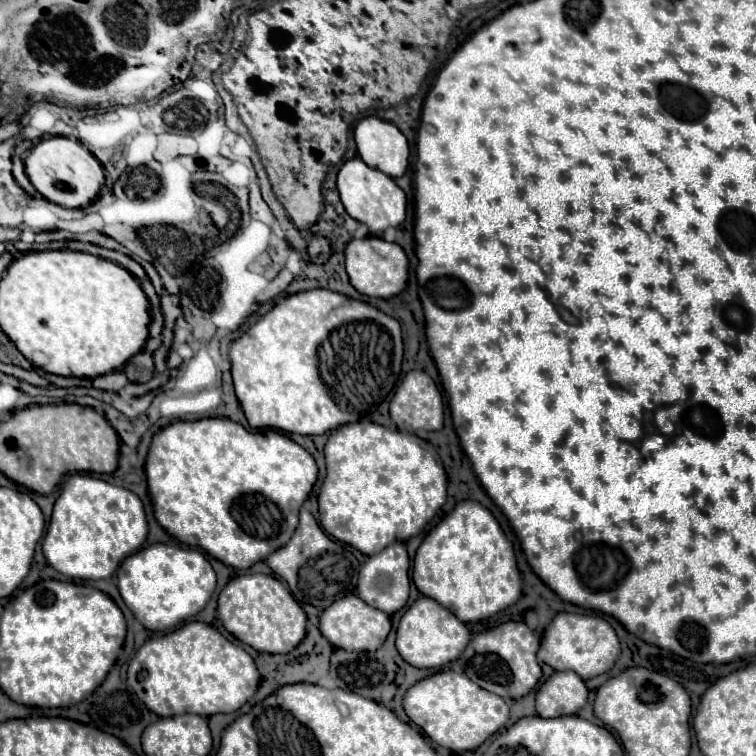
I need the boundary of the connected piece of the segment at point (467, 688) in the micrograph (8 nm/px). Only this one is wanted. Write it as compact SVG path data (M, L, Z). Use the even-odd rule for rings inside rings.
M454 671L434 673L412 685L404 697L404 711L434 743L452 751L478 749L510 717L510 707L502 697L476 687L466 675Z

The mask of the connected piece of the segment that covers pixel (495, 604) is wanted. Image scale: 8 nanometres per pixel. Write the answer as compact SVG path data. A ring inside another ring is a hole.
M478 501L458 503L456 509L424 537L414 557L412 581L422 595L436 599L436 603L448 607L448 611L452 611L464 623L476 623L488 619L498 611L514 605L522 595L522 577L516 567L512 543L506 539L504 531L500 529L492 513Z

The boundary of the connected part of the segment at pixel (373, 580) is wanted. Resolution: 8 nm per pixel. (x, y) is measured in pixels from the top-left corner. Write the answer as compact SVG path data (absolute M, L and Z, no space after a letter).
M392 543L386 549L382 549L378 555L370 557L360 571L360 579L358 579L356 589L358 589L360 599L364 599L364 603L384 611L386 615L392 615L398 609L402 609L408 601L408 589L410 589L408 553L406 553L404 543Z

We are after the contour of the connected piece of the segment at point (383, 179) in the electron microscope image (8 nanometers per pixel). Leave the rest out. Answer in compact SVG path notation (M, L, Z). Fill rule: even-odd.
M360 157L348 159L340 167L336 187L338 187L338 195L340 195L340 201L346 209L346 213L352 219L366 225L370 235L374 235L374 237L382 237L382 233L388 227L398 227L406 217L406 195L404 195L404 191L394 183L392 177L380 173L378 169L368 167Z

